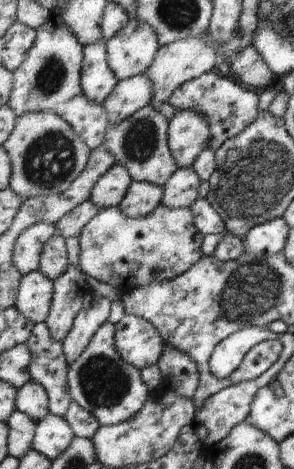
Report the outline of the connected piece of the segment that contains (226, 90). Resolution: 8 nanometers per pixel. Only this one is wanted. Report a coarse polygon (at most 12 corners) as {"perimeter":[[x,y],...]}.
{"perimeter":[[215,69],[168,103],[208,120],[215,152],[256,120],[258,94]]}

